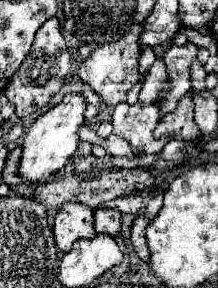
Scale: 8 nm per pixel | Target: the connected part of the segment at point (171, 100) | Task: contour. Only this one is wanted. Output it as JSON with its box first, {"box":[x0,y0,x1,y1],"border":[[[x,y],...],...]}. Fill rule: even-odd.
{"box":[161,42,199,114],"border":[[[187,42],[183,46],[171,46],[165,52],[165,66],[167,74],[171,74],[171,90],[161,106],[161,114],[167,114],[175,110],[179,98],[191,90],[191,62],[197,60],[199,46],[193,42]]]}

